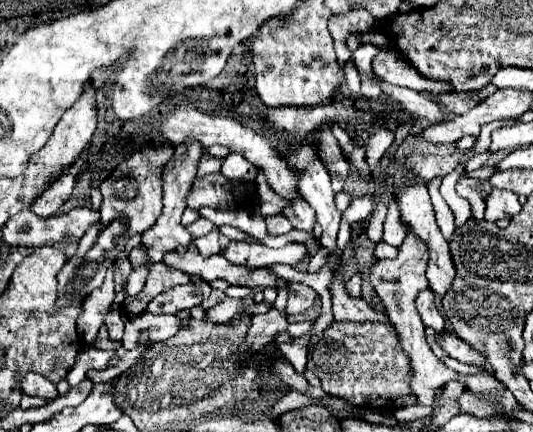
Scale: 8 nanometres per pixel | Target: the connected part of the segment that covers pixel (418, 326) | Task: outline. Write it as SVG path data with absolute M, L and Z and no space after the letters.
M409 227L407 237L403 245L399 247L399 255L395 259L381 259L371 267L369 281L381 301L387 305L387 317L389 321L397 327L397 335L401 335L401 343L405 343L405 353L409 353L409 359L413 361L413 393L417 395L417 401L421 405L433 405L433 397L437 389L441 389L449 379L457 379L457 373L447 369L431 351L427 339L425 339L425 325L415 309L415 299L417 295L429 287L425 279L425 269L427 269L429 253L427 253L427 243L421 241L413 229Z

